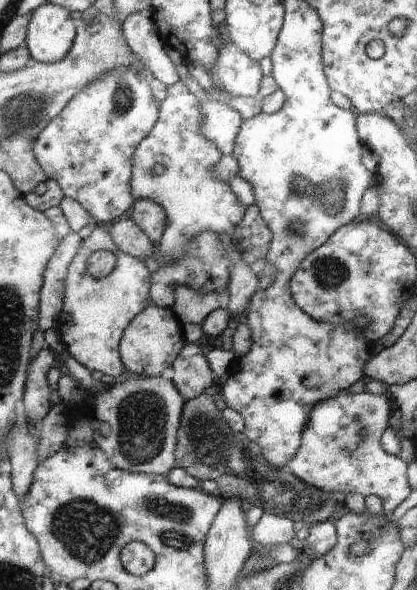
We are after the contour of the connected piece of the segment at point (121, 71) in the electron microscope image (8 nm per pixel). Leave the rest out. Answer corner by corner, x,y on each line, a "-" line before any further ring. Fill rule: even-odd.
119,66
117,69
112,69
110,72
107,72
105,77
97,78
91,83
88,83
73,99
70,99
65,109
54,120
51,120
49,125
45,125
45,129
41,131
35,143
32,144
32,152
36,157
37,163
48,176
48,179
53,179
62,189
65,196
72,197
75,201
78,201
92,215
95,224
117,221
134,204
130,188
132,157
136,147
145,139
146,135
149,135
149,132
153,129
155,123
157,123
159,106
160,102
153,97
150,83
145,77
135,67

